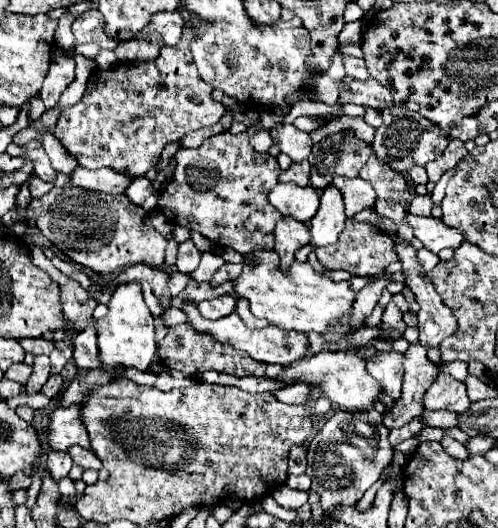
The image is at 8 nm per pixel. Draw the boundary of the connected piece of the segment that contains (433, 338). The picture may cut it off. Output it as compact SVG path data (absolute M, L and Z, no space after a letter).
M391 235L393 237L393 249L395 249L395 253L399 255L399 261L401 261L401 265L403 265L403 275L405 275L405 285L413 291L413 295L415 295L415 301L421 305L421 309L419 309L419 313L417 313L417 319L419 319L419 343L423 345L423 347L437 347L445 337L449 337L449 335L453 335L455 333L455 329L457 329L457 321L455 321L455 317L453 317L453 313L449 311L449 307L445 307L443 305L443 301L441 301L441 297L437 295L437 291L433 289L433 283L427 279L427 273L421 269L421 263L417 261L417 249L409 243L409 241L405 241L405 239L401 239L399 235Z

